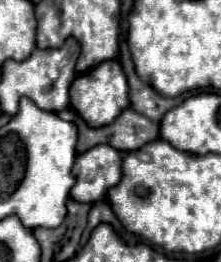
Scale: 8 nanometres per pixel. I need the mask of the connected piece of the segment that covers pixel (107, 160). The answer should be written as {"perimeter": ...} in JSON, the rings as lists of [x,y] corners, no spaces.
{"perimeter":[[[107,143],[97,145],[81,155],[77,155],[75,165],[73,165],[73,175],[75,175],[75,185],[71,189],[71,197],[81,203],[95,203],[105,197],[105,191],[121,181],[121,153]]]}

